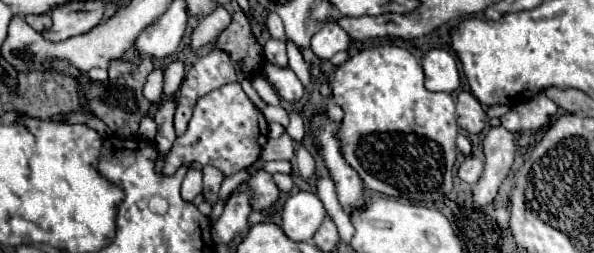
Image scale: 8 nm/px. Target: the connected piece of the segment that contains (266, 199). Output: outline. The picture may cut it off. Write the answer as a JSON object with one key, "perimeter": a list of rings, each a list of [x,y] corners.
{"perimeter":[[[257,171],[248,181],[250,191],[256,193],[256,201],[252,201],[254,209],[272,209],[280,197],[280,191],[270,173]]]}

